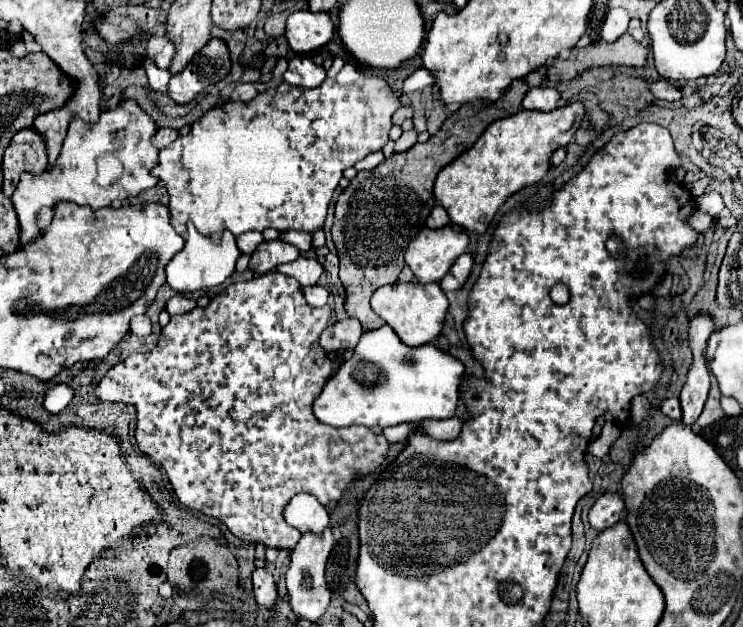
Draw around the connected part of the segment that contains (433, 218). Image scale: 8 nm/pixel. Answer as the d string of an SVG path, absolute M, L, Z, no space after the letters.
M436 205L436 207L432 209L432 213L430 213L430 217L426 219L426 227L432 227L432 229L444 227L444 225L448 225L448 223L450 223L450 219L448 219L448 215L446 215L446 211L444 211L442 205Z

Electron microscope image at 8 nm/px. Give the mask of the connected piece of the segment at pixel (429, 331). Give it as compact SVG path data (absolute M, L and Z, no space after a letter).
M394 283L394 285L384 285L374 291L372 309L394 329L394 333L400 337L402 343L410 347L420 347L426 343L432 343L436 337L442 335L444 329L444 319L448 311L448 299L442 293L438 283Z

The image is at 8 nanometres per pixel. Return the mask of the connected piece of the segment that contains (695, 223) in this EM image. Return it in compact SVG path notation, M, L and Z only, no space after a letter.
M698 209L690 215L690 225L692 225L698 233L704 233L704 231L712 225L712 221L714 221L714 219L712 219L710 215L706 215L706 213L698 211Z

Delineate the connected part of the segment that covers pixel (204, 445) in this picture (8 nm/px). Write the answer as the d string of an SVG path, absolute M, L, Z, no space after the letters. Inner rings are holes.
M270 271L266 275L260 275L260 277L252 279L252 281L232 283L230 287L226 287L226 291L222 295L216 295L208 307L204 307L204 309L194 307L192 311L188 311L184 315L172 315L170 323L162 329L158 345L150 353L136 353L136 355L126 357L120 363L116 363L102 377L102 381L96 385L94 395L98 395L100 401L122 401L126 405L134 405L136 411L138 411L138 425L136 425L134 432L138 449L142 453L146 453L152 461L156 461L158 465L162 465L166 469L166 475L172 483L172 489L174 489L178 501L184 507L218 519L240 541L264 543L266 547L276 547L276 549L294 549L294 545L300 539L300 533L294 527L288 527L284 523L284 517L282 517L284 505L296 493L302 493L302 491L312 493L322 505L328 505L332 501L338 503L356 479L360 479L364 475L372 475L384 463L384 459L388 455L388 441L384 439L384 435L376 435L372 429L366 429L366 427L334 429L330 425L320 423L312 413L312 403L322 393L324 385L330 381L332 367L334 367L334 357L330 357L330 353L326 353L322 349L322 345L318 343L322 331L328 325L330 313L332 313L332 309L328 305L318 307L318 309L310 307L306 303L306 299L302 297L300 283L294 277L282 275L278 271ZM186 415L194 415L194 425L192 427L184 425Z

